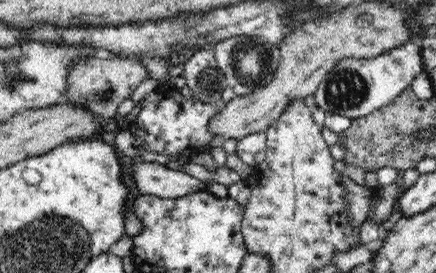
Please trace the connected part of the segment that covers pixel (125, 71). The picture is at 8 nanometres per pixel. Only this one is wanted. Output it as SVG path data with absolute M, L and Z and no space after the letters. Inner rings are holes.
M99 56L90 59L88 63L81 63L73 67L73 70L70 72L68 90L64 92L63 101L66 98L65 94L72 92L73 98L70 103L86 105L88 109L92 109L92 111L100 117L117 117L117 110L120 104L122 104L126 98L130 98L138 86L149 80L146 63L145 61L141 62L136 60L136 58L123 58L122 56Z

